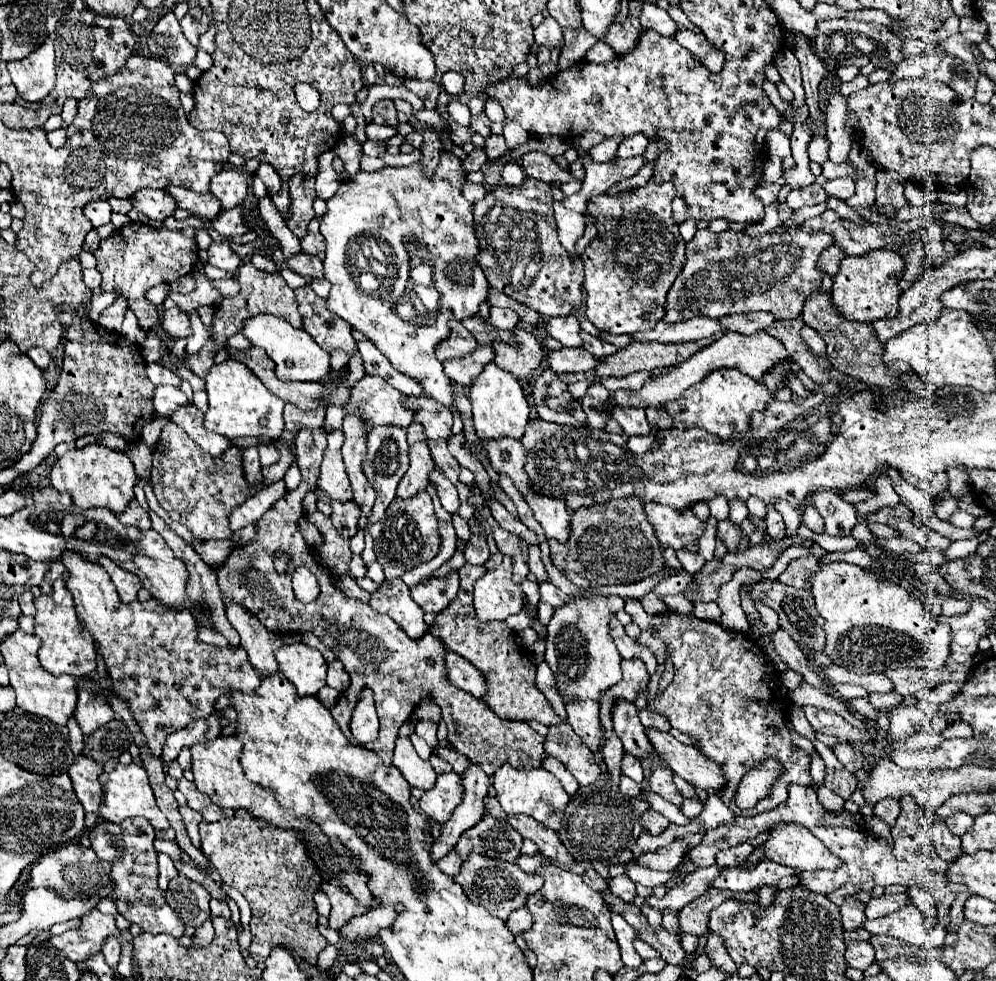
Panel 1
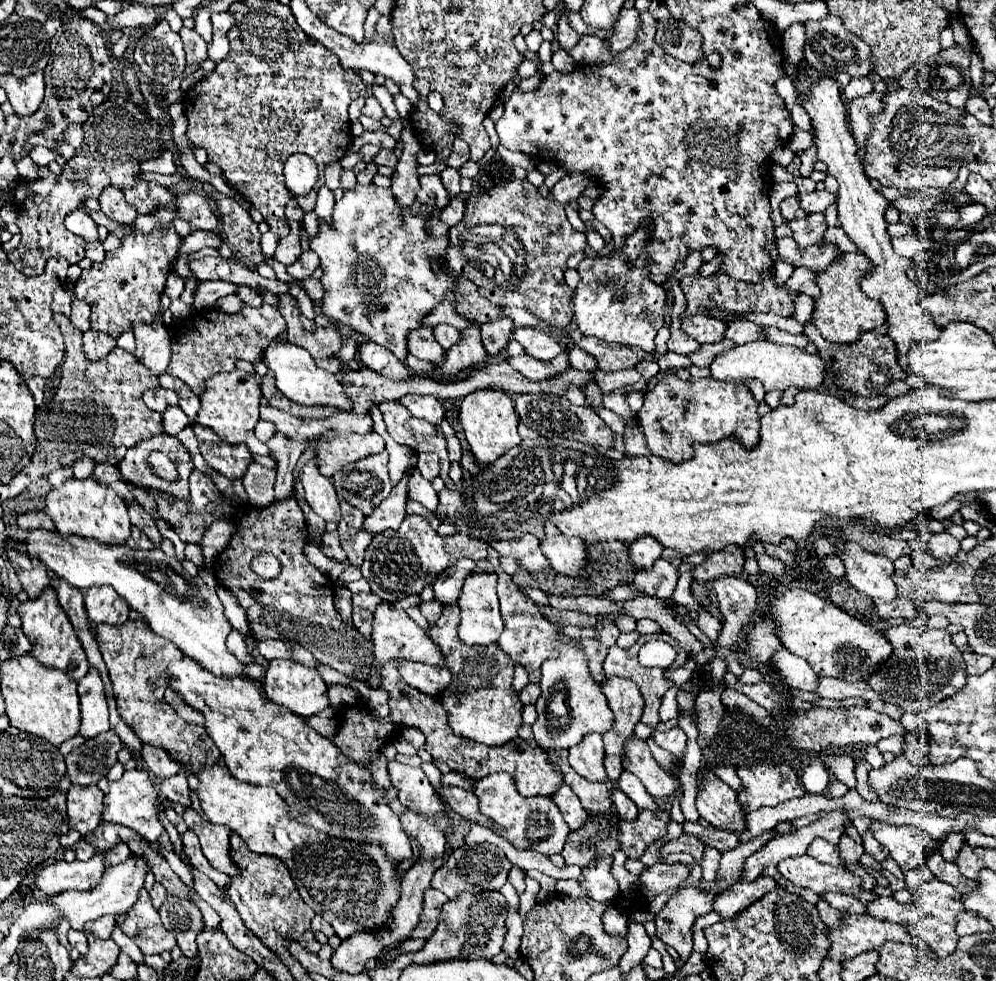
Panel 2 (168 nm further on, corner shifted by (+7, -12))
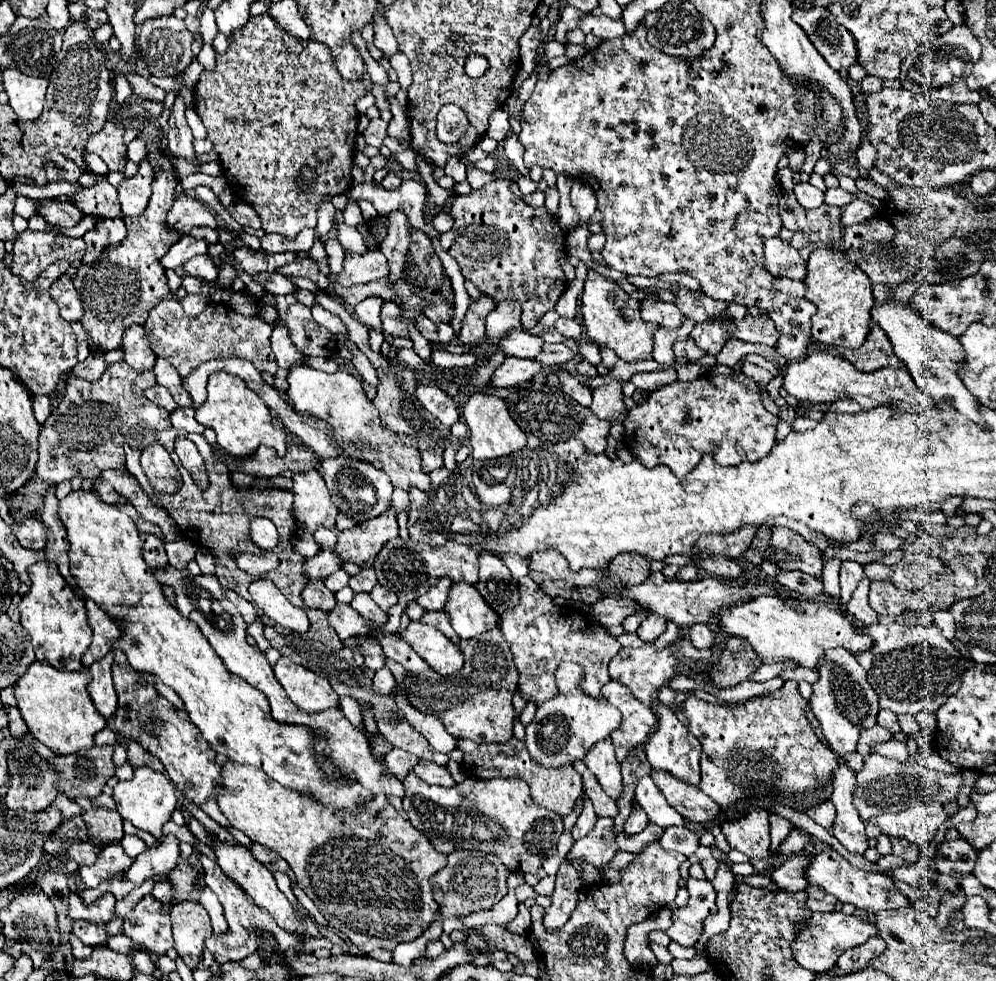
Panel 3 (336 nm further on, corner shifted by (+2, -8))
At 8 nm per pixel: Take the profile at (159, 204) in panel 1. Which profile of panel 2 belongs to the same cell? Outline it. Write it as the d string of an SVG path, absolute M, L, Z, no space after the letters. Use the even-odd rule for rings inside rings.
M113 185L105 187L105 191L99 195L97 201L101 203L99 207L107 215L107 219L111 219L115 223L131 223L137 217L137 211L133 211L133 207L129 207L129 203L125 203L123 191Z

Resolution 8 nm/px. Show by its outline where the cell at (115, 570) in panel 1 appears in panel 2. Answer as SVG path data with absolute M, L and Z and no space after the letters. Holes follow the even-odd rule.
M91 587L85 591L89 629L95 633L99 623L119 625L129 619L129 605L111 587Z

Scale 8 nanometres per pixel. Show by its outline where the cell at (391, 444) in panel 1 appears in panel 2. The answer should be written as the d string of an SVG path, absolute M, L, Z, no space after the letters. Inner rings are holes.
M387 451L359 459L353 465L345 465L331 477L331 481L339 499L357 507L363 515L371 515L391 491L387 475Z

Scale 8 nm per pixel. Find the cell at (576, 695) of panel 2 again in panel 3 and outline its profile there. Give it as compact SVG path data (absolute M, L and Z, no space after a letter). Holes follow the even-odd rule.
M560 663L556 669L558 695L538 705L532 723L526 727L526 747L530 755L544 767L560 767L570 765L576 759L584 759L586 751L600 739L610 737L618 723L622 721L622 713L608 703L606 699L596 699L582 691L582 667L578 663Z

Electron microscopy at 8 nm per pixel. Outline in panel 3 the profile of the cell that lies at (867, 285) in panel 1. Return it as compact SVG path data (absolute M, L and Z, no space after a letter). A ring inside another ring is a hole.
M820 247L812 251L808 259L808 275L804 283L808 285L806 299L810 299L818 309L812 319L814 339L826 345L858 349L870 331L870 309L874 305L872 283L866 273L840 251Z

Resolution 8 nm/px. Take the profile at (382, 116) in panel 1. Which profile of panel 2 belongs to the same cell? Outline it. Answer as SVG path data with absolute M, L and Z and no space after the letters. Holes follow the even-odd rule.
M367 97L367 105L363 107L363 115L371 117L371 119L381 119L385 113L383 113L383 107L379 105L379 101L375 97Z

